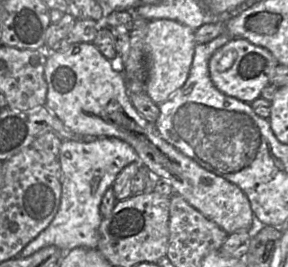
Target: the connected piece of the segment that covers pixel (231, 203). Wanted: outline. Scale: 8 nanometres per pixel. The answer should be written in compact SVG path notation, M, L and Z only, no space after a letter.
M91 42L91 43L76 43L71 45L66 51L48 51L48 57L45 62L44 67L44 77L47 83L47 96L46 96L46 103L45 106L54 114L56 115L62 123L71 131L73 131L76 134L79 135L91 135L95 136L97 138L101 137L115 137L122 141L125 141L128 143L137 153L138 155L138 161L141 163L141 165L148 168L155 176L158 176L164 180L166 180L173 188L174 193L179 194L182 196L191 206L193 206L195 209L197 209L199 212L201 212L207 219L211 220L215 224L217 224L222 230L224 230L228 235L237 232L237 231L243 231L243 230L249 230L250 228L254 228L256 230L258 227L261 226L269 226L269 225L263 225L263 224L257 224L258 219L254 216L249 200L247 196L243 193L243 191L235 184L227 181L226 179L219 177L201 166L199 166L194 160L191 158L185 156L180 151L178 151L175 147L173 147L171 144L166 142L158 133L157 129L155 128L154 124L148 122L145 120L142 115L140 115L137 110L133 107L133 105L130 102L128 89L127 89L127 81L121 72L121 67L119 69L119 64L117 62L113 62L105 58L101 52L97 49L97 47Z

